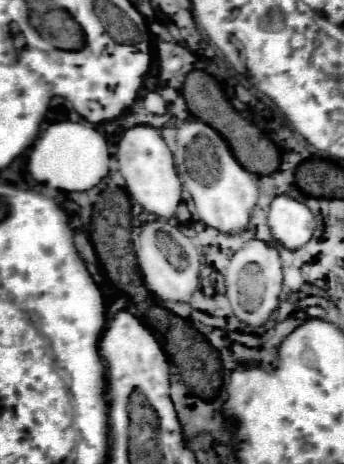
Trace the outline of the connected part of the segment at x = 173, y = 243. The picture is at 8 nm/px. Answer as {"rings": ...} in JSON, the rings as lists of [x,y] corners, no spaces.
{"rings":[[[167,219],[145,223],[141,231],[141,243],[137,249],[137,263],[147,289],[159,299],[169,303],[187,303],[199,285],[199,253],[189,237],[177,227],[169,225]]]}

